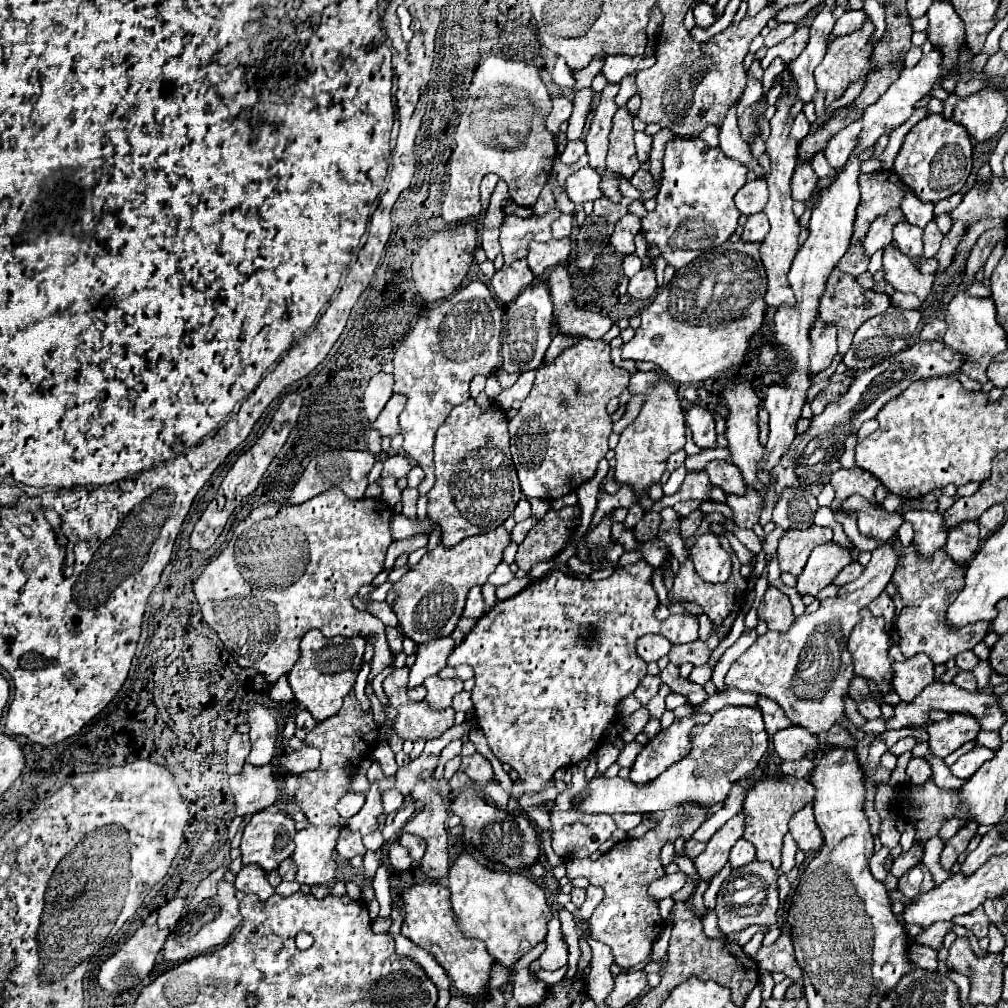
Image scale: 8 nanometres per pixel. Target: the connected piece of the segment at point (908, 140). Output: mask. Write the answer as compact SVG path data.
M941 115L921 119L905 137L893 169L901 181L925 203L937 203L961 191L971 175L971 141L965 129Z

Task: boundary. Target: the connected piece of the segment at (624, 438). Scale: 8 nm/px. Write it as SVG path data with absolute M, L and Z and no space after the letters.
M637 371L631 375L631 383L627 389L631 391L631 395L643 393L647 401L643 403L637 419L623 429L621 439L615 447L615 461L617 461L615 483L629 485L637 497L637 503L645 511L653 509L653 501L649 499L647 493L649 487L653 483L659 483L669 455L681 451L685 445L685 419L683 419L681 401L677 397L677 391L667 381L659 381L659 379L661 377L655 371L649 373Z

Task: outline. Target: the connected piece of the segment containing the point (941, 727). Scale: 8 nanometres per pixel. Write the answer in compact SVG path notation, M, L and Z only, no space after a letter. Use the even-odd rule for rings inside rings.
M951 713L947 719L939 723L931 723L927 727L929 733L929 749L933 755L945 759L949 753L957 751L967 741L973 741L981 731L979 721L967 713Z

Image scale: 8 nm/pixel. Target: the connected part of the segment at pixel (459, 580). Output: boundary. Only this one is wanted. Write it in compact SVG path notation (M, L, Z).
M501 525L495 531L467 537L455 547L437 545L433 551L425 553L423 559L409 569L395 585L395 601L391 605L399 619L399 627L405 637L413 639L417 645L427 643L437 637L449 637L465 607L467 593L473 585L487 583L487 577L503 559L503 549L509 545L509 531Z

